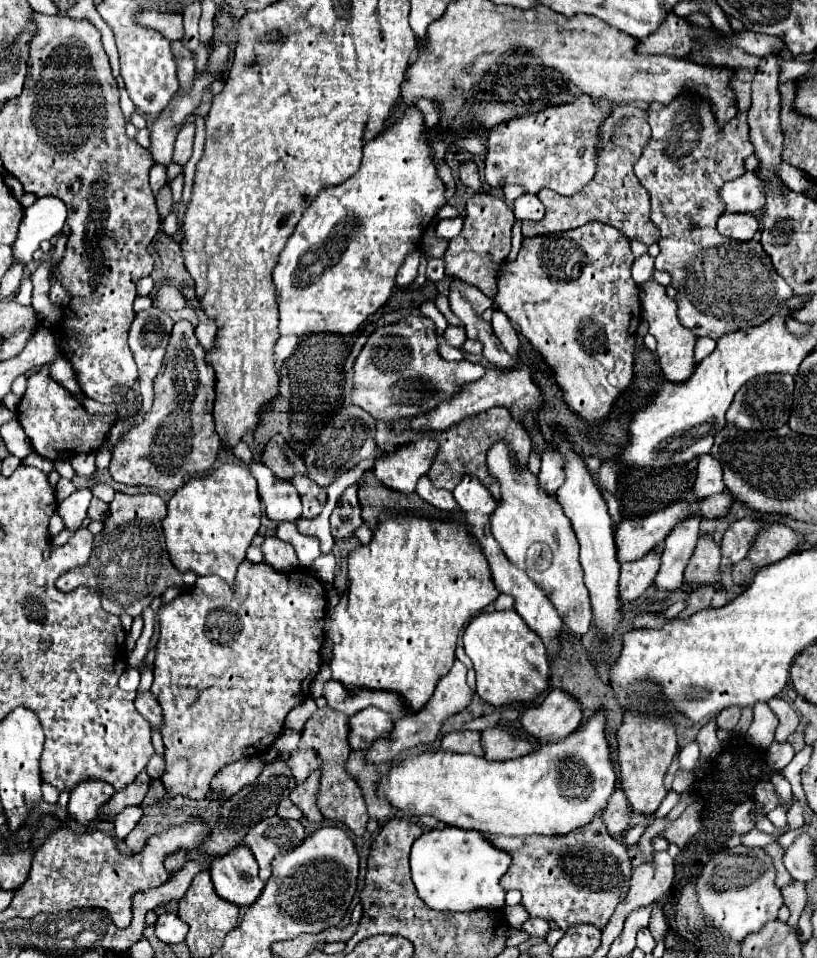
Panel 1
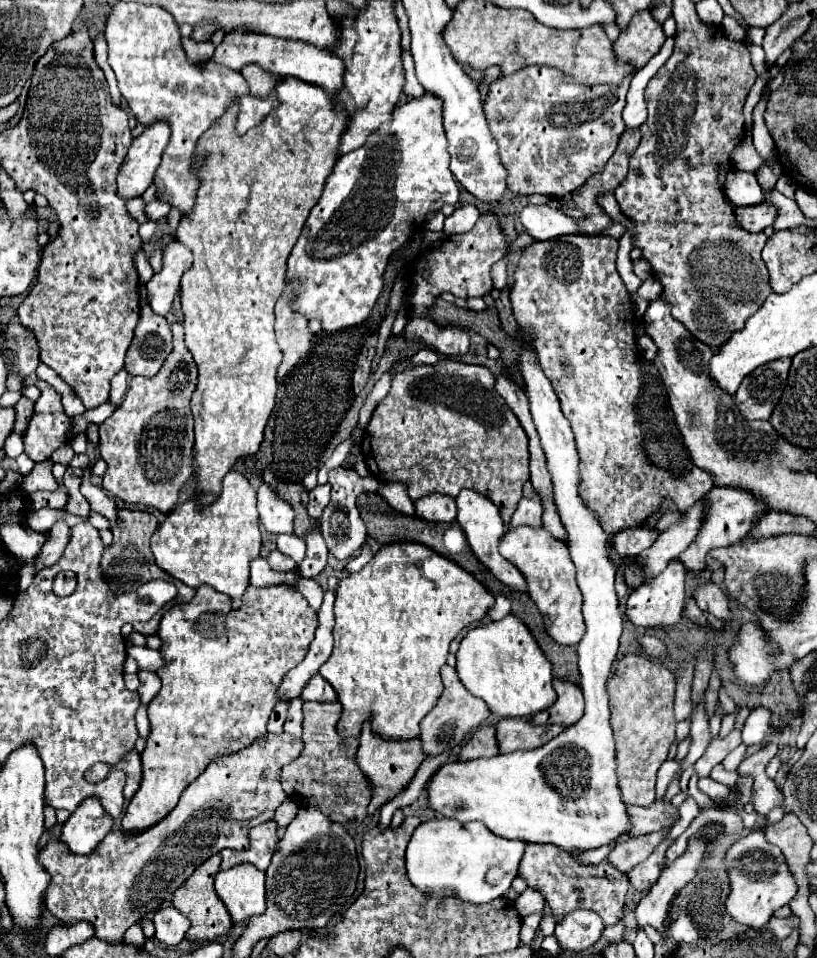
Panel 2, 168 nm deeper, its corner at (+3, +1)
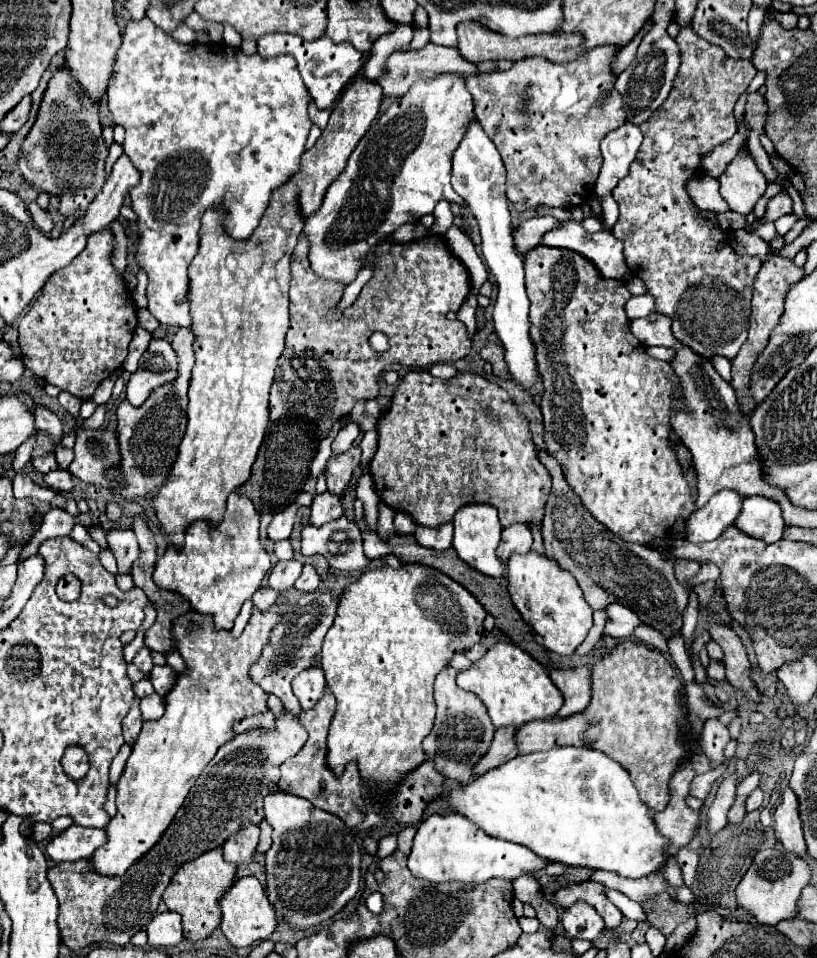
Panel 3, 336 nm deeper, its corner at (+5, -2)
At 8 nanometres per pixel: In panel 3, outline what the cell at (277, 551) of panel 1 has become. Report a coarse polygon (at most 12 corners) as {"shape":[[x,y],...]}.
{"shape":[[297,559],[279,561],[269,573],[269,587],[289,591],[301,575]]}

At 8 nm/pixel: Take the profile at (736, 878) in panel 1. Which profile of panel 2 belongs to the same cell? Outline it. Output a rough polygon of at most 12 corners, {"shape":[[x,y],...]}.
{"shape":[[763,830],[725,852],[737,924],[763,928],[797,884]]}

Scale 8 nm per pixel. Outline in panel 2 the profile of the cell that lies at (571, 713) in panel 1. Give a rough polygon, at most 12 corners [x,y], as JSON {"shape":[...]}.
{"shape":[[553,680],[557,700],[529,718],[535,726],[571,726],[583,716],[577,684]]}

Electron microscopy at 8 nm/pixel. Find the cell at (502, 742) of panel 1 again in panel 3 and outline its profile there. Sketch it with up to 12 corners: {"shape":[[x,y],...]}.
{"shape":[[619,641],[587,709],[523,725],[521,753],[585,745],[663,811],[695,753],[677,669]]}

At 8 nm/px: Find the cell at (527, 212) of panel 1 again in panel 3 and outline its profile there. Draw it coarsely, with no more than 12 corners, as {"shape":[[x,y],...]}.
{"shape":[[561,223],[543,245],[581,253],[601,277],[627,281],[623,245],[611,233],[589,235]]}

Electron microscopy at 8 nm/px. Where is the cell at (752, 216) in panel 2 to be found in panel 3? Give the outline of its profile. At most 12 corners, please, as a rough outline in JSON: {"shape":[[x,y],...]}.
{"shape":[[787,191],[769,201],[763,221],[793,213],[793,201]]}

